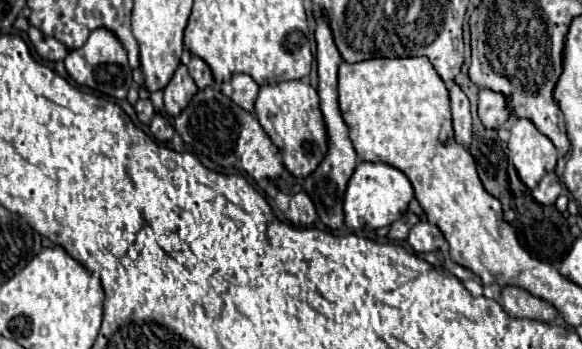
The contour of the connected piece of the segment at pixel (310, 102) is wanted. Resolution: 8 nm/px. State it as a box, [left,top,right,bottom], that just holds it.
[254,79,326,177]

